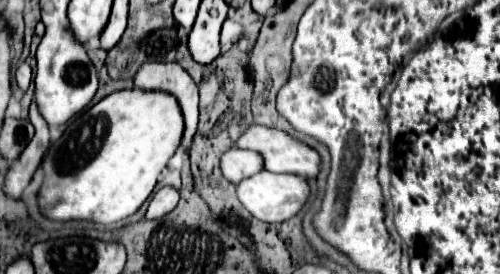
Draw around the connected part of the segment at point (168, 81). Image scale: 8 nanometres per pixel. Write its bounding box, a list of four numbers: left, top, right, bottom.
[134,62,198,148]

